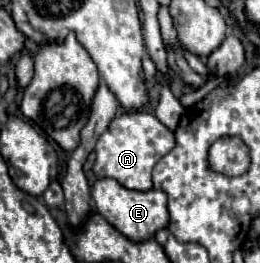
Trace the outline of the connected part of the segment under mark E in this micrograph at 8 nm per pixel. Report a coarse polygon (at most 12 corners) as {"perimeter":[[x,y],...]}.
{"perimeter":[[91,186],[95,210],[141,242],[169,224],[163,190]]}

